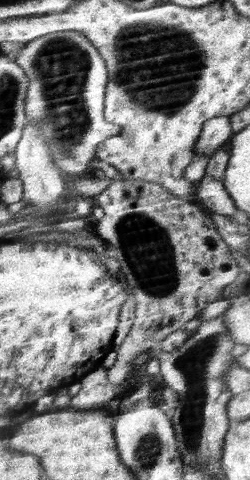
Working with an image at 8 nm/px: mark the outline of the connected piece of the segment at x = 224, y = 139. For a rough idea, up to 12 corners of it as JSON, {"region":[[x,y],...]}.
{"region":[[230,116],[206,122],[197,156],[212,157],[234,135]]}

